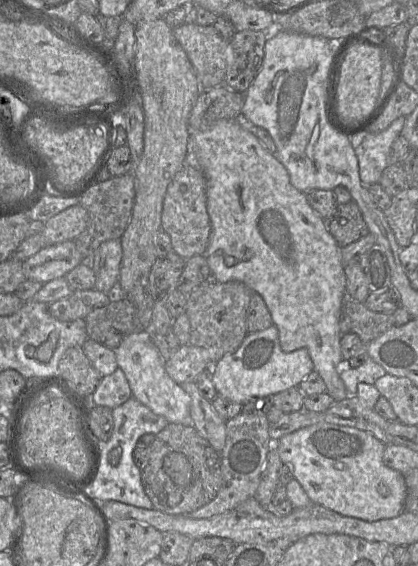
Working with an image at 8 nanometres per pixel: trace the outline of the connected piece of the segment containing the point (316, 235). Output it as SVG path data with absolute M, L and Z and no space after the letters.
M241 110L241 116L238 118L219 119L203 130L191 130L191 156L198 161L199 167L206 178L207 211L211 222L211 235L204 255L211 269L211 279L221 283L239 281L244 283L254 293L258 293L264 299L271 313L273 325L278 329L282 351L289 353L301 348L306 348L313 362L313 371L317 372L325 382L326 393L328 393L335 402L339 402L348 397L346 387L339 376L339 369L341 369L343 361L340 346L342 334L339 327L339 315L346 301L346 297L348 297L346 292L345 265L342 261L341 248L329 232L327 221L311 207L306 194L291 184L290 176L285 166L263 146L258 137L250 130L250 128L254 126L254 124L246 120Z

